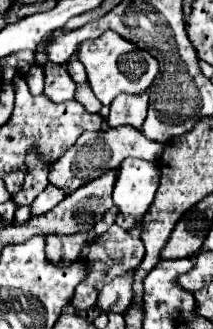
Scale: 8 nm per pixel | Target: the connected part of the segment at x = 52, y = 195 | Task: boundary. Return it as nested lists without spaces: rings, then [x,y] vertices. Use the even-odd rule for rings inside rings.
[[[48,186],[34,202],[32,202],[32,206],[30,206],[30,218],[34,218],[34,216],[40,216],[40,214],[44,214],[44,212],[50,212],[58,202],[62,202],[64,200],[64,192],[60,190],[60,188],[56,188],[56,186]]]

